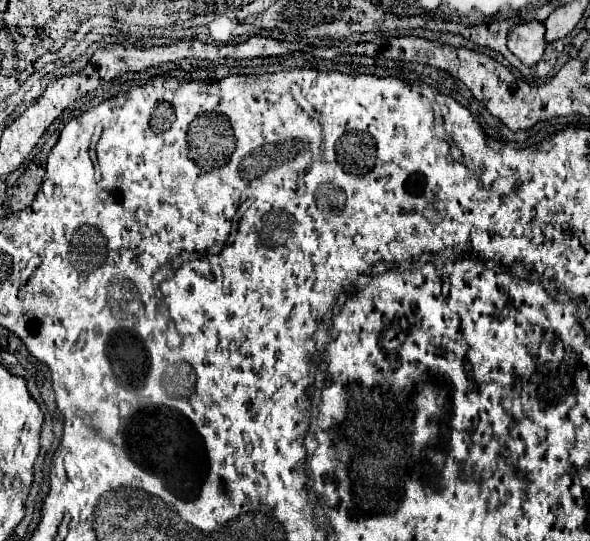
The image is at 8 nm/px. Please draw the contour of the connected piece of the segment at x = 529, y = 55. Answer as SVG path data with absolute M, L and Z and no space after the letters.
M528 22L512 26L508 32L508 50L524 64L534 66L546 48L544 40L544 24Z

